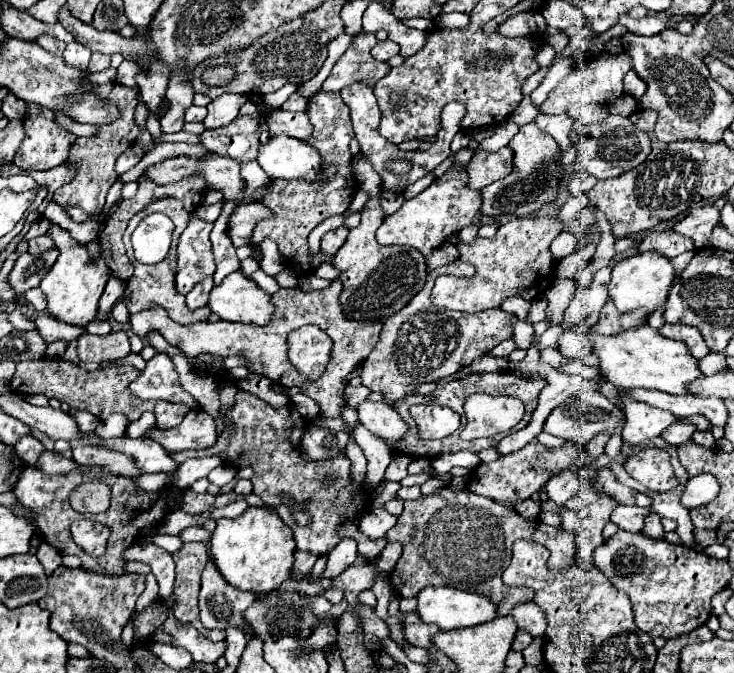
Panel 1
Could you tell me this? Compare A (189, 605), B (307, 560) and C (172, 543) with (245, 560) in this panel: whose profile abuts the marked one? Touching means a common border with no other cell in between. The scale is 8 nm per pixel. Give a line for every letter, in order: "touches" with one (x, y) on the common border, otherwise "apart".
A: touches (208, 551)
B: touches (292, 563)
C: apart

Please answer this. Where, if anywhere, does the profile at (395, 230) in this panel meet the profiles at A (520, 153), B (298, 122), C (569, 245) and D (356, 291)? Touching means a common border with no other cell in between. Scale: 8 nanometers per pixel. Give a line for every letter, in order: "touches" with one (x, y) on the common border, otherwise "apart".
A: touches (481, 205)
B: apart
C: apart
D: touches (395, 245)

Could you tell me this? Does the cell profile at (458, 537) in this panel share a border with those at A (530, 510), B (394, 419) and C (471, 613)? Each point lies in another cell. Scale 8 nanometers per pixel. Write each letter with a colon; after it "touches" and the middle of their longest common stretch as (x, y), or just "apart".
A: touches (523, 515)
B: apart
C: touches (462, 590)

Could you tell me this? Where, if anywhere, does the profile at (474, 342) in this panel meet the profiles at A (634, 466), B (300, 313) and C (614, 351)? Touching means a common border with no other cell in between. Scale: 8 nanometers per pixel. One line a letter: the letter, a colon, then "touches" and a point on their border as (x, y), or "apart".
A: apart
B: touches (374, 346)
C: apart

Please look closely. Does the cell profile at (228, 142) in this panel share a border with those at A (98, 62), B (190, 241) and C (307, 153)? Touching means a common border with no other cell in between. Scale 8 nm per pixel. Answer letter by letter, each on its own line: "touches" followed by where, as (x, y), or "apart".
A: apart
B: apart
C: touches (260, 146)

